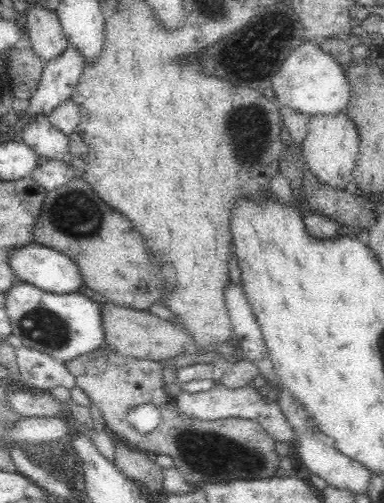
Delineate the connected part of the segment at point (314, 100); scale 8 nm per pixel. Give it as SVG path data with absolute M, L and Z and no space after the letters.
M301 41L283 61L273 75L274 99L280 106L291 107L310 118L316 114L333 114L345 111L350 101L350 88L347 75L339 62L328 49L321 48L315 41Z

